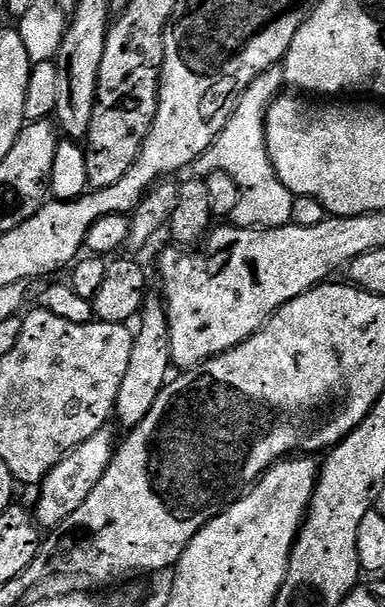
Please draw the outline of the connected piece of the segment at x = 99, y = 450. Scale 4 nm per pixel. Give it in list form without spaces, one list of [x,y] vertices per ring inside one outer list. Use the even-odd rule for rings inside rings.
[[[105,428],[98,431],[90,440],[76,446],[69,454],[57,464],[51,472],[39,483],[40,503],[34,506],[34,517],[41,527],[51,528],[62,524],[70,512],[78,512],[82,500],[94,492],[94,484],[102,480],[106,468],[110,468],[112,455],[118,449],[118,438],[111,434],[111,429]]]

